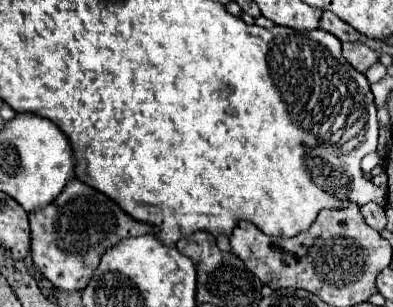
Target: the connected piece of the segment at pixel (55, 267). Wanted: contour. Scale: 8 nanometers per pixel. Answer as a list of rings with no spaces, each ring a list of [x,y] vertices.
[[[70,179],[52,205],[30,213],[32,259],[42,275],[58,289],[82,291],[86,283],[90,283],[96,265],[108,249],[112,249],[122,239],[154,233],[154,229],[154,225],[136,221],[124,213],[120,205],[104,193],[78,179]]]

